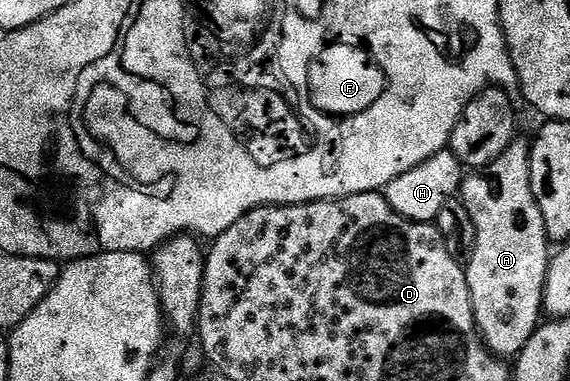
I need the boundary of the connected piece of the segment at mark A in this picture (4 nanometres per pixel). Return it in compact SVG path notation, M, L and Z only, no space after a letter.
M517 140L510 144L490 165L479 172L472 172L462 183L462 201L474 220L474 252L466 264L470 300L474 308L474 320L480 330L484 345L493 354L505 359L515 359L520 350L534 336L542 322L544 309L544 285L550 261L550 239L548 229L542 220L542 212L536 203L534 188L530 184L531 145Z

